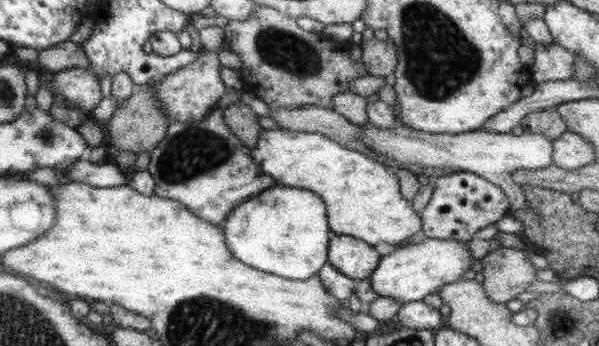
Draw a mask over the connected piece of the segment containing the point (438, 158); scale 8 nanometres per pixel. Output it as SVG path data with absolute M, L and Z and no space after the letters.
M371 122L359 124L363 134L361 141L379 153L381 157L389 157L397 163L421 164L425 167L451 167L460 171L471 172L499 187L511 203L511 210L525 208L525 195L521 187L511 181L510 173L519 168L537 170L552 165L552 141L541 134L524 131L516 136L511 133L493 133L475 130L461 134L433 134L415 131L401 124L393 128L377 128Z

